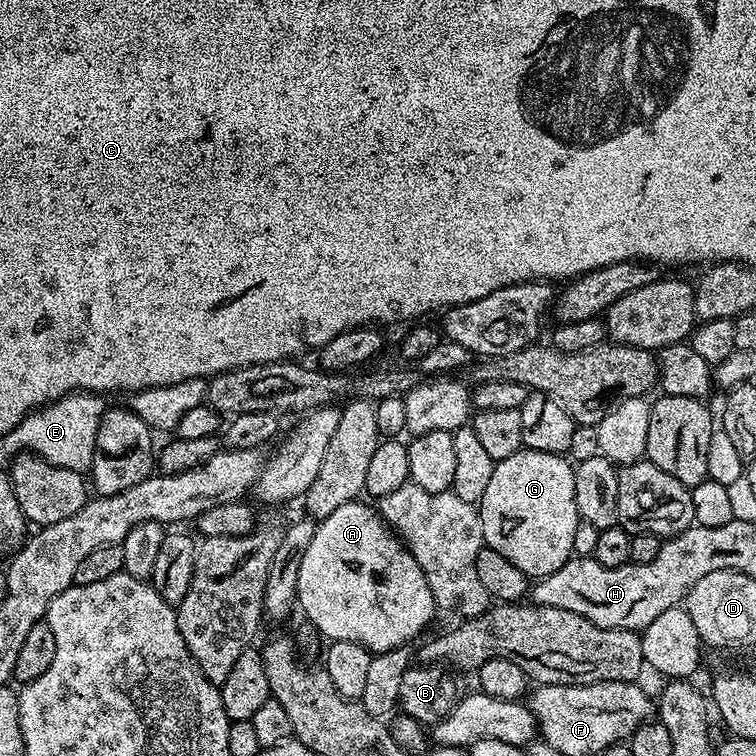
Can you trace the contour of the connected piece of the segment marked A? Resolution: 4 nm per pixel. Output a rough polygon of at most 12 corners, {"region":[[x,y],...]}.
{"region":[[339,506],[302,554],[296,599],[329,641],[408,644],[435,616],[379,511]]}

